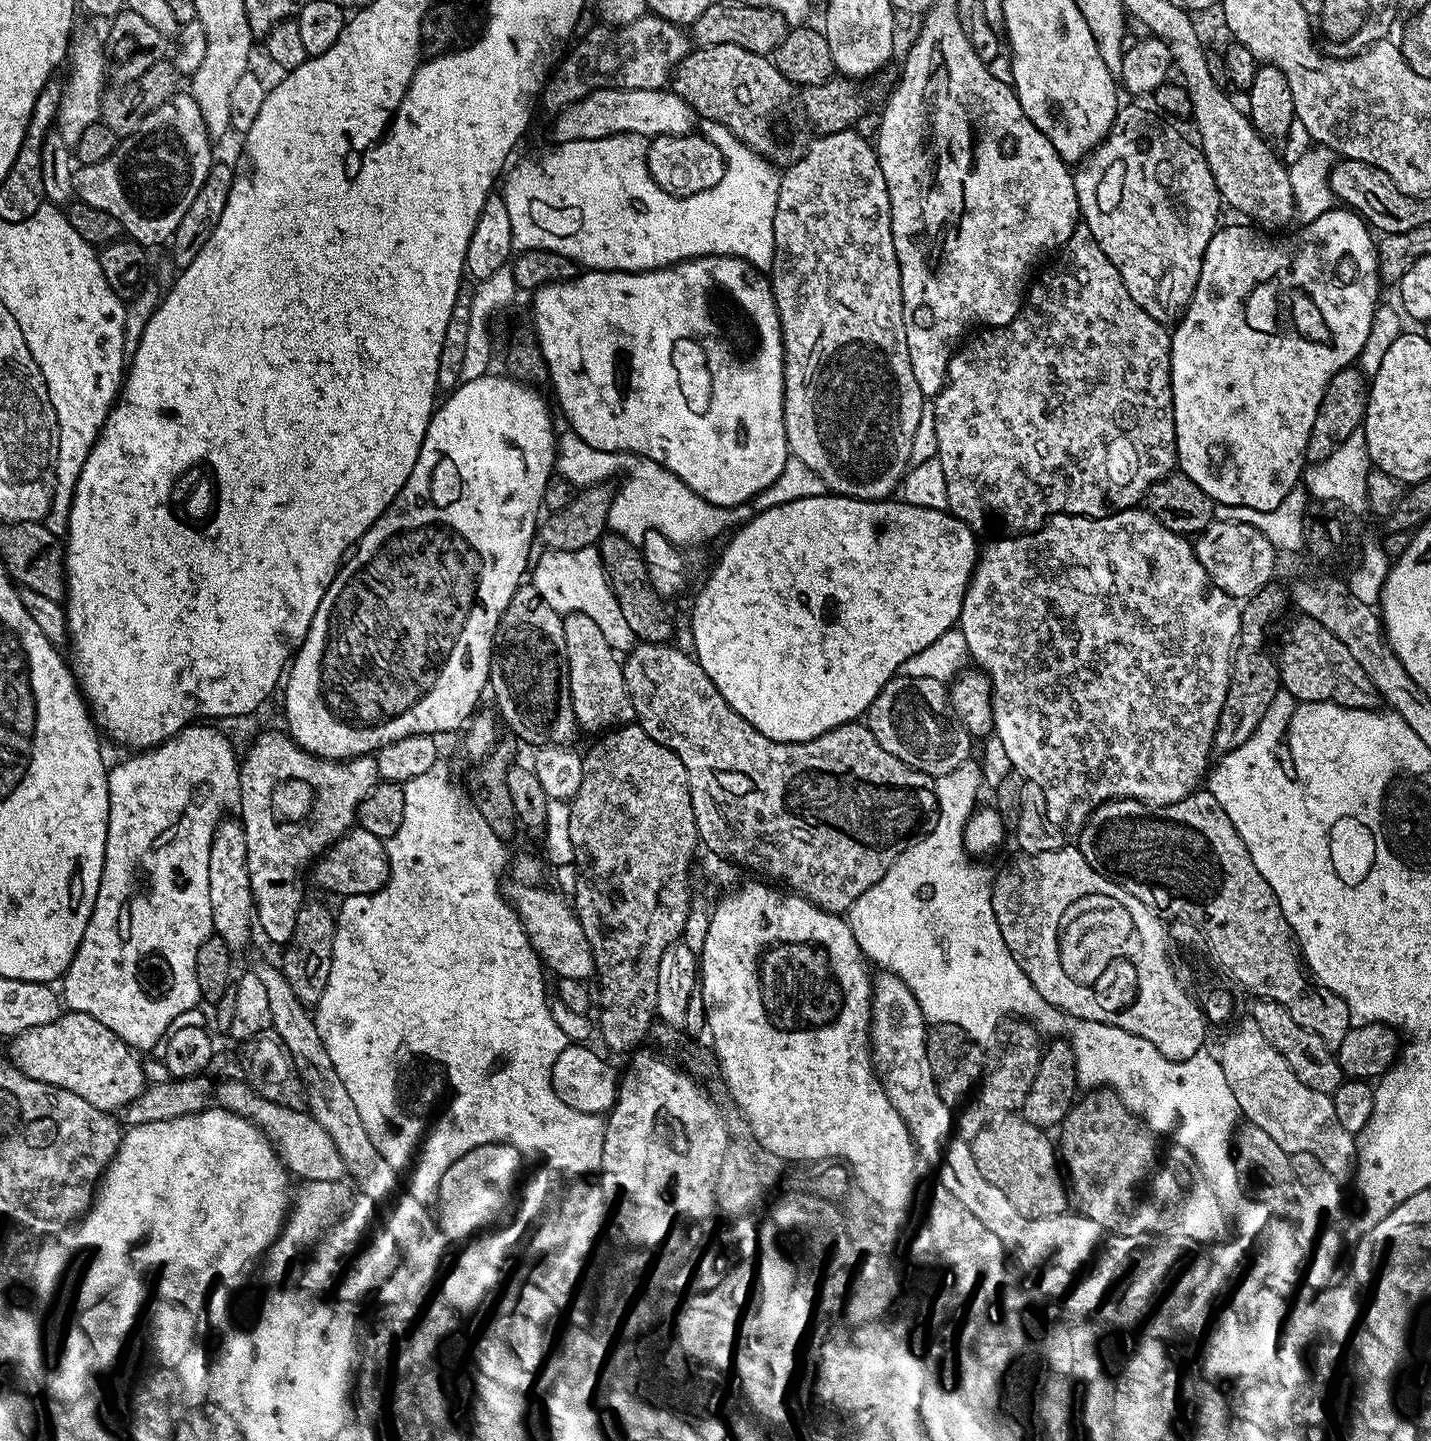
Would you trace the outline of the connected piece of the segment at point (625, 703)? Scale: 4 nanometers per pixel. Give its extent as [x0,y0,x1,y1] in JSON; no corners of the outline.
[563,612,636,733]

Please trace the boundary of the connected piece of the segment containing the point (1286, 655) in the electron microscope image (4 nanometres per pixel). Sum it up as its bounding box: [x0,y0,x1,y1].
[1278,615,1382,709]

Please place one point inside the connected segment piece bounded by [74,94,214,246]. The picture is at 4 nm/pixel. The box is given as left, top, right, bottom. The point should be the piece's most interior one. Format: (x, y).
(147, 182)

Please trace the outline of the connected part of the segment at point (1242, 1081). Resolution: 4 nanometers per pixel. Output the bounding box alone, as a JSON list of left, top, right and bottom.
[1218,1018,1356,1178]

